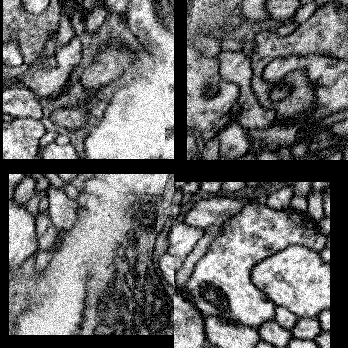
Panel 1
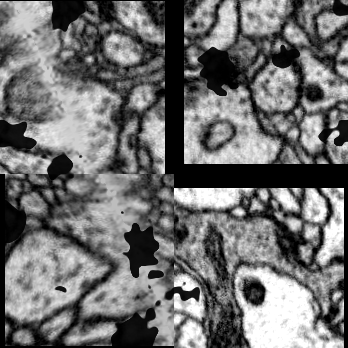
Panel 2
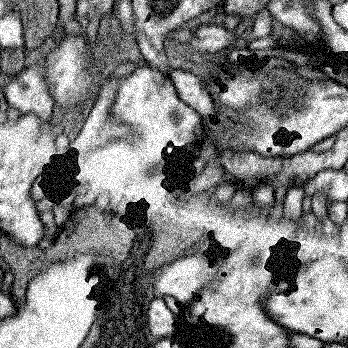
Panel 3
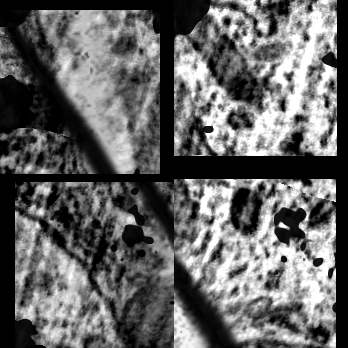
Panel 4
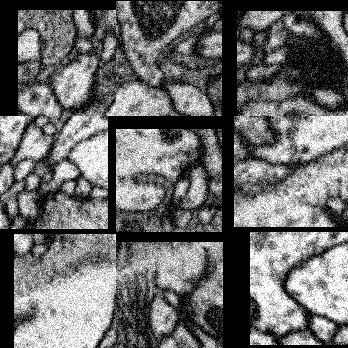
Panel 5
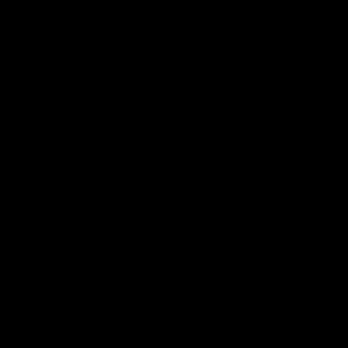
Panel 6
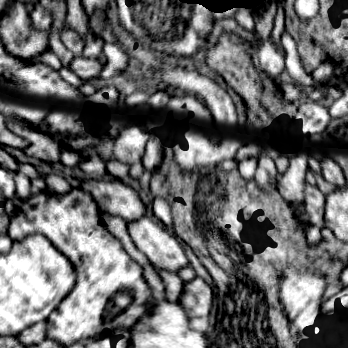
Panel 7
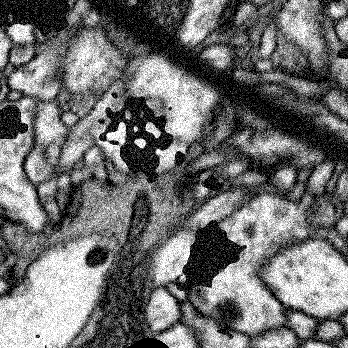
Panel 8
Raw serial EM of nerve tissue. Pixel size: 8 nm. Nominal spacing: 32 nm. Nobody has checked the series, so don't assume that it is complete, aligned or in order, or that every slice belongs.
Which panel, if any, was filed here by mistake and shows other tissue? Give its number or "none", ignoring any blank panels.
4

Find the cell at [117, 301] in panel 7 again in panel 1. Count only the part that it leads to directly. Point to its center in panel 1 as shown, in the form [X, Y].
[225, 287]

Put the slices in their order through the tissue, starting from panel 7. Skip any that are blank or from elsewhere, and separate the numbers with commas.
7, 1, 5, 3, 8, 2

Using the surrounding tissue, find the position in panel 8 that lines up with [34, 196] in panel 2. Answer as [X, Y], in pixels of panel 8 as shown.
[320, 202]

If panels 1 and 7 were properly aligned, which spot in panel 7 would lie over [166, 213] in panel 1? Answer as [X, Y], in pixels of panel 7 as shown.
[189, 230]

